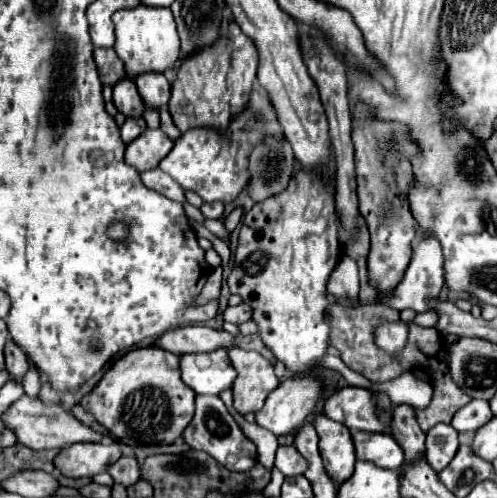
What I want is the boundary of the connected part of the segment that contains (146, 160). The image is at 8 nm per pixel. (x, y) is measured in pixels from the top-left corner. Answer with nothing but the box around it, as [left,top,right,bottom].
[125,128,173,170]

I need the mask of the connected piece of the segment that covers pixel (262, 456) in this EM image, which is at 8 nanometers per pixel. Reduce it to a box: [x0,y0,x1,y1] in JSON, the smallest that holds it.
[239,422,279,470]

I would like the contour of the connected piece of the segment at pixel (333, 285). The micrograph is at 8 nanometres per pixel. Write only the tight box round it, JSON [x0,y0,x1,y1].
[327,254,359,302]

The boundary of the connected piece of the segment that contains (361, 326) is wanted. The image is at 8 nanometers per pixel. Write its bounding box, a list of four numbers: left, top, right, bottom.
[327,304,471,432]

